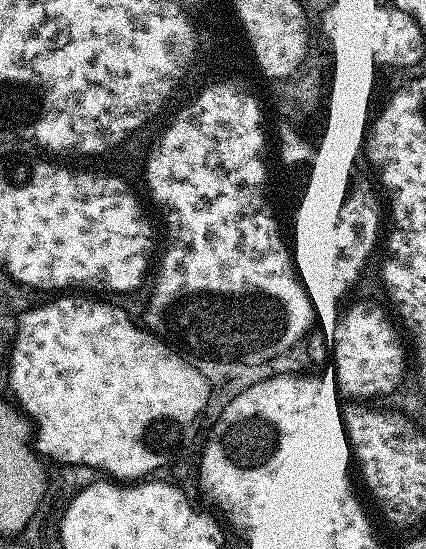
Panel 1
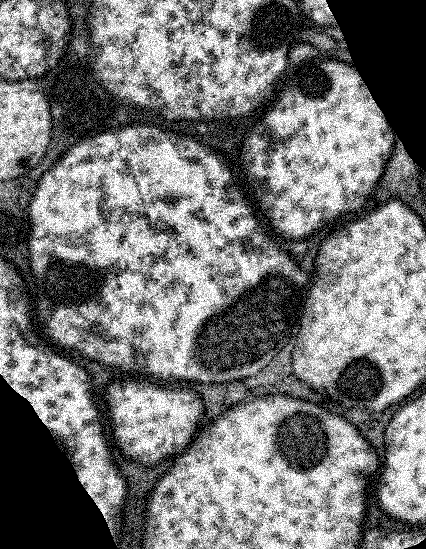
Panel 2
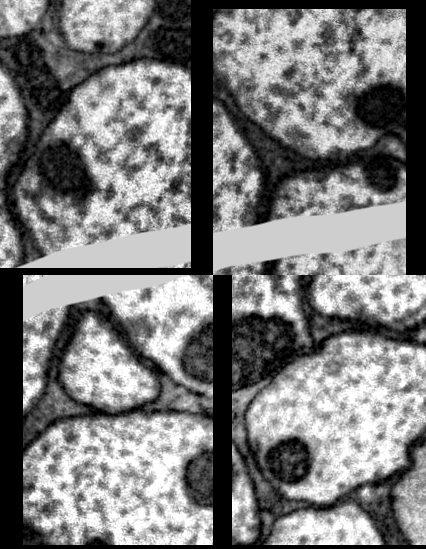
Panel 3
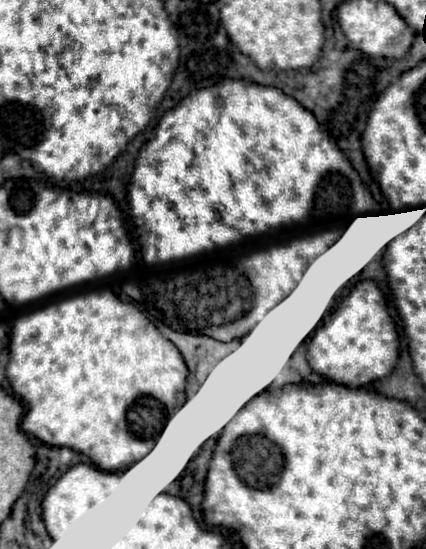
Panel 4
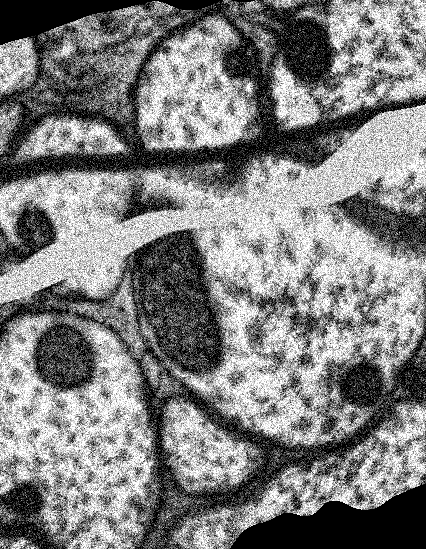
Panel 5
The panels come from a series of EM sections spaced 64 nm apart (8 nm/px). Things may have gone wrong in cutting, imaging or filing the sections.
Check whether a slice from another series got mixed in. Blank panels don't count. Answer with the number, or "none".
none

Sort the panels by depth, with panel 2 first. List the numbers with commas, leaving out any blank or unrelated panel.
2, 3, 4, 1, 5

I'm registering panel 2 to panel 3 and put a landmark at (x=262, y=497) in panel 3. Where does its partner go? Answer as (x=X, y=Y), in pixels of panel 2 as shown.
(x=356, y=422)

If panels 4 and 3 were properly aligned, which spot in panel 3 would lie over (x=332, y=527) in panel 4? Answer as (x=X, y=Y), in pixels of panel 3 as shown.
(x=137, y=533)

